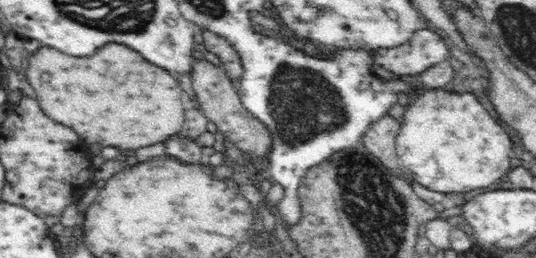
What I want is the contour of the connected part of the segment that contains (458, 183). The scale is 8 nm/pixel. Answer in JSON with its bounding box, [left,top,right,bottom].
[395,89,511,193]

